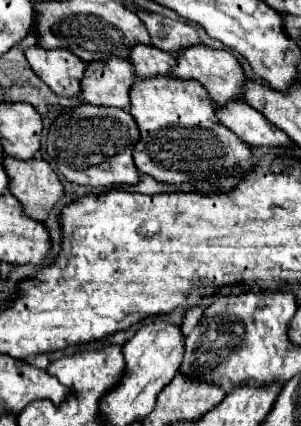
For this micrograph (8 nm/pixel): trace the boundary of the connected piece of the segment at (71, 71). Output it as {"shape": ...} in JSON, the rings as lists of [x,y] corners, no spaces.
{"shape":[[[31,46],[25,50],[25,58],[33,72],[57,94],[57,96],[79,96],[81,78],[85,64],[69,50],[45,50],[41,46]]]}

